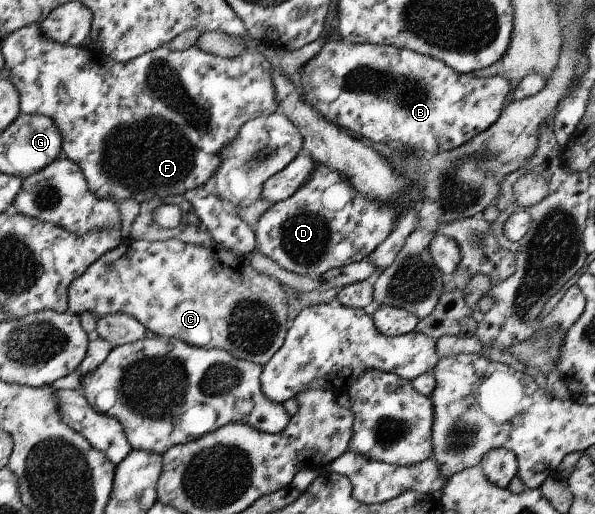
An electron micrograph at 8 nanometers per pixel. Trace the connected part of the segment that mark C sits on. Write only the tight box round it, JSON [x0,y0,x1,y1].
[67,238,288,366]

